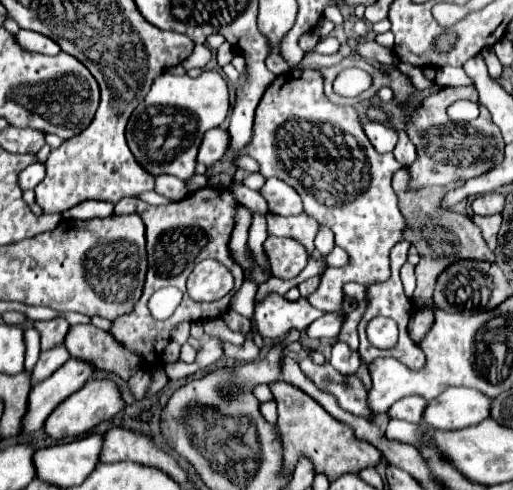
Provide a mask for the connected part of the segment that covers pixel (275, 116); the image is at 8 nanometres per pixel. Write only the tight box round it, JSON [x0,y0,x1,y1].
[242,69,404,313]

